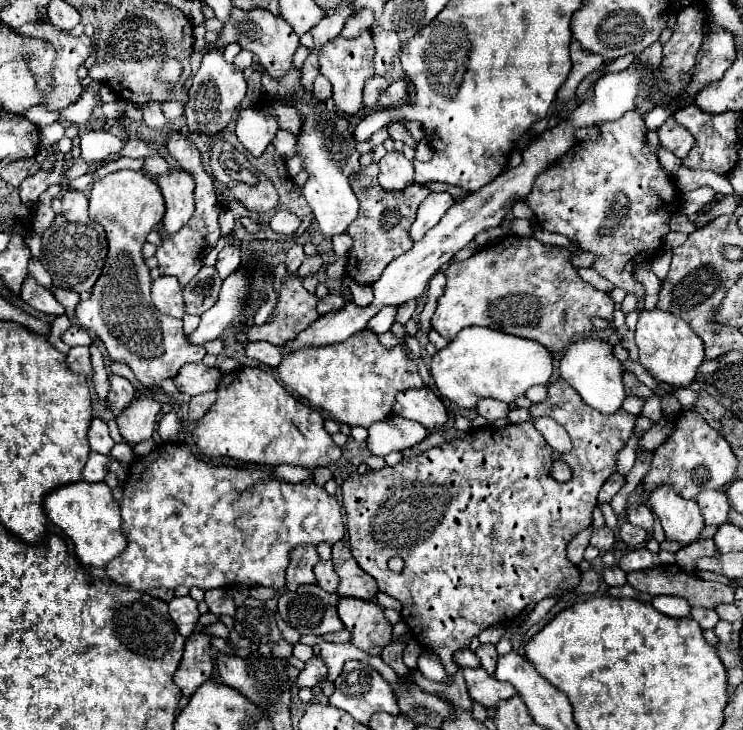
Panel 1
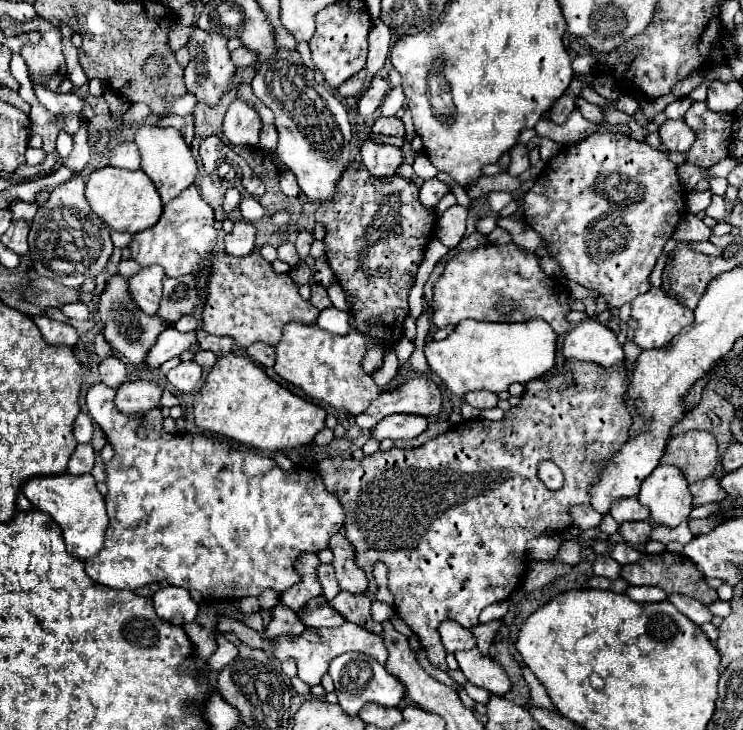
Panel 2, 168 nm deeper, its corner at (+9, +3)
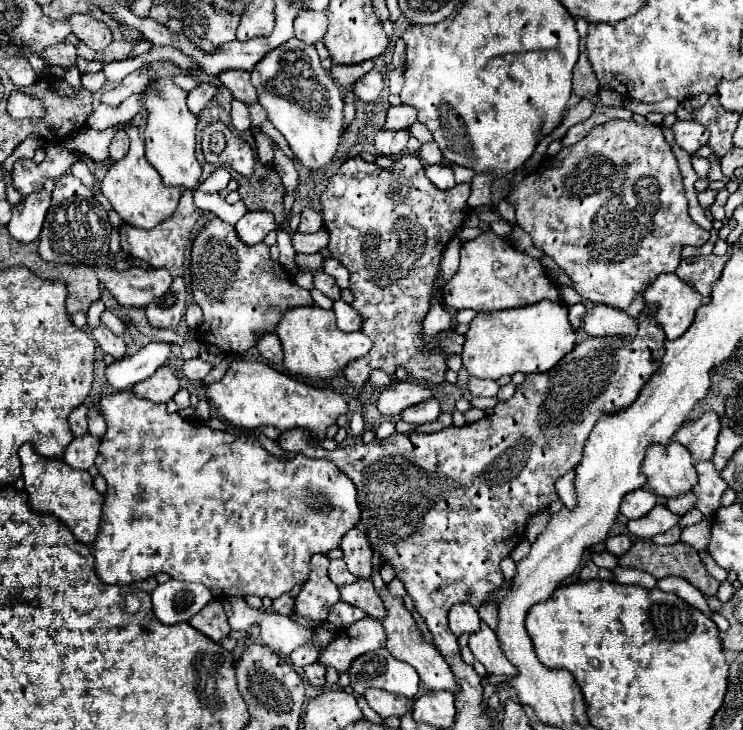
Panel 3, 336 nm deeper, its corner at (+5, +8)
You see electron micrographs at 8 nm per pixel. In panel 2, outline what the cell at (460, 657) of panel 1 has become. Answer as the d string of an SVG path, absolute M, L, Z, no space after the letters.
M444 621L440 625L440 637L442 637L442 645L446 649L446 653L458 653L458 651L468 651L476 645L474 635L458 625L456 621Z

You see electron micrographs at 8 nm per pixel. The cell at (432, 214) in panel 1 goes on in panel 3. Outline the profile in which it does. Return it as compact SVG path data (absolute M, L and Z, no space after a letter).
M434 164L434 166L426 166L426 176L430 178L430 182L434 186L438 186L440 190L450 190L456 186L452 168L446 164Z

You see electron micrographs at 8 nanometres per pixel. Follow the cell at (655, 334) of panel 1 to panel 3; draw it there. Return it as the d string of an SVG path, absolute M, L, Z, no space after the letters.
M674 272L660 274L644 294L644 302L656 302L660 308L652 314L662 324L668 340L680 338L694 322L696 310L708 300L690 284L682 282Z

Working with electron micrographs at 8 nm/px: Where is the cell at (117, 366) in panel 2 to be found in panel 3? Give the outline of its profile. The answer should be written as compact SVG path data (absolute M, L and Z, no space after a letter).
M100 324L98 328L92 330L92 338L100 344L100 348L102 348L106 354L114 356L116 360L122 358L122 356L126 356L126 344L124 344L124 340L118 338L118 336L114 336L104 324Z

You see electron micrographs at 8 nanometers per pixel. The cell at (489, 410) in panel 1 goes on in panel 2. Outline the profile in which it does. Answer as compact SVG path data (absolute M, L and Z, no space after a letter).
M470 391L470 393L466 395L466 403L482 411L482 409L492 409L492 407L496 407L496 405L498 405L498 397L492 395L492 393L488 393L488 391L474 391L474 393Z

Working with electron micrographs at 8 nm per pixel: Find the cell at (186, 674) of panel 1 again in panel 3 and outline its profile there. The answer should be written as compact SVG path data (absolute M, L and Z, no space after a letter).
M220 600L208 602L208 606L204 606L204 610L200 610L200 614L196 614L188 622L196 630L200 630L202 634L206 634L210 640L214 640L214 642L220 642L222 638L226 638L230 634L230 624L226 620L224 606L222 606Z

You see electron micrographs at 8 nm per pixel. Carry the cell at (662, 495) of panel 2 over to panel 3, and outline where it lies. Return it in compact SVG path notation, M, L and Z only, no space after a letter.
M670 442L670 446L650 444L644 458L644 474L648 476L650 488L662 496L680 496L684 492L690 492L692 486L698 482L692 454L678 442Z

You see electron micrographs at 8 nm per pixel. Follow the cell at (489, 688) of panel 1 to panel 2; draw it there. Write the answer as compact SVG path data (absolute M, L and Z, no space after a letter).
M476 647L472 651L460 651L460 655L456 655L456 661L462 673L466 675L466 679L476 687L482 687L488 693L500 697L508 693L510 681L504 669L494 659L482 657L480 651L476 651Z

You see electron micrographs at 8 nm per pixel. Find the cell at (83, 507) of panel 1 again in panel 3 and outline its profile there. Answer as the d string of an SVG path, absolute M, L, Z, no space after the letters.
M30 442L22 444L18 454L22 460L22 476L26 482L30 510L40 512L40 514L54 514L60 522L64 522L70 528L70 532L76 536L76 540L80 540L84 544L94 542L96 530L98 530L100 518L102 518L104 496L100 496L94 490L92 476L84 470L74 470L68 466L64 468L62 460L58 460L58 458L40 456Z

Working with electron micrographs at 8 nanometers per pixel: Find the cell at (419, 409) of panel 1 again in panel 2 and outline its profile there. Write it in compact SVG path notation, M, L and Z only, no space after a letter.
M412 377L408 383L402 383L394 391L374 399L370 407L356 417L360 429L374 427L382 417L392 413L412 413L426 419L438 417L442 411L442 393L432 379Z

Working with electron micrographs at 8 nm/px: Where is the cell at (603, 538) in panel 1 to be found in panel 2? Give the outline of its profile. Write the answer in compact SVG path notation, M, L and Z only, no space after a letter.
M584 505L584 507L572 507L570 515L572 515L574 525L576 525L580 531L594 529L594 527L598 527L600 521L602 521L602 515L600 515L596 509L592 509L590 505Z

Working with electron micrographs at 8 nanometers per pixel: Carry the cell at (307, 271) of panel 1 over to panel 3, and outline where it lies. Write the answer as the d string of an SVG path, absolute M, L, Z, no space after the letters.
M306 208L302 212L302 220L298 224L298 232L312 234L312 232L316 232L320 228L322 228L322 214L316 212L316 210L312 210L312 208Z

